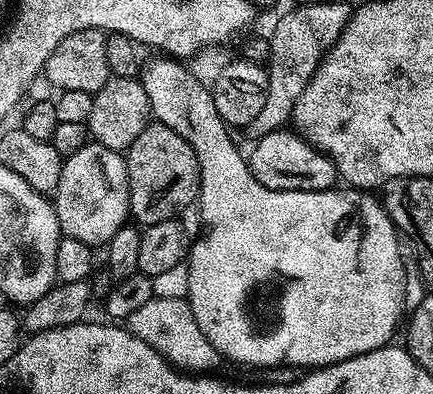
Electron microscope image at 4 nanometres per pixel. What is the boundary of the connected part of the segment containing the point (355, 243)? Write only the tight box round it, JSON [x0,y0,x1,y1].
[141,56,405,368]

